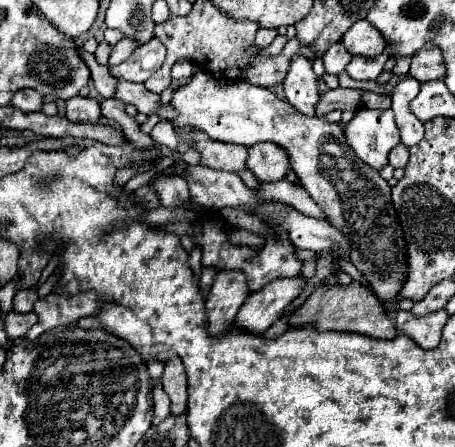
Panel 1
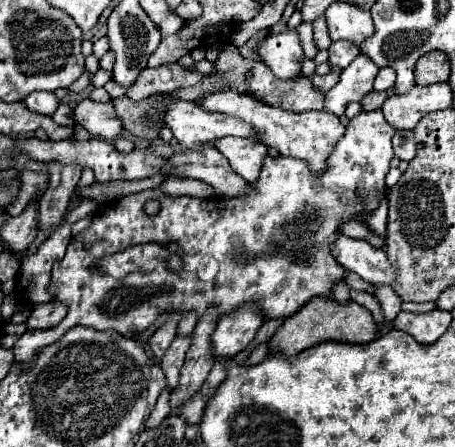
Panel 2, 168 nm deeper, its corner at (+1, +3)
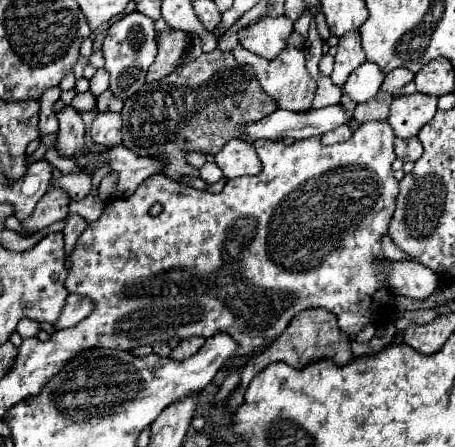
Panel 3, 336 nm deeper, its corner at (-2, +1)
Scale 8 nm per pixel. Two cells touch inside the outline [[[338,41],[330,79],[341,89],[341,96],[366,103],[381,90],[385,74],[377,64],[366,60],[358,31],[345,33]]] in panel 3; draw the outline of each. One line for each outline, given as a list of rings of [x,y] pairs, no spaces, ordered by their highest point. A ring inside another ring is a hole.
[[[350,31],[339,37],[337,53],[334,55],[334,68],[330,79],[339,88],[345,84],[350,73],[366,61],[366,53],[361,46],[358,31]]]
[[[371,61],[357,67],[342,85],[341,96],[348,97],[355,103],[362,104],[372,99],[381,90],[385,74],[380,67]]]

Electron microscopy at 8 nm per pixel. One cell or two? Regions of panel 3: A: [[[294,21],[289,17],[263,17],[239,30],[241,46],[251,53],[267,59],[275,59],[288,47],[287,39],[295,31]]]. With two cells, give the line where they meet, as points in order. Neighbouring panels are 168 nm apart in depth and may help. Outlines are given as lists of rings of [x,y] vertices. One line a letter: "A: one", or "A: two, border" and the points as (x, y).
A: one

